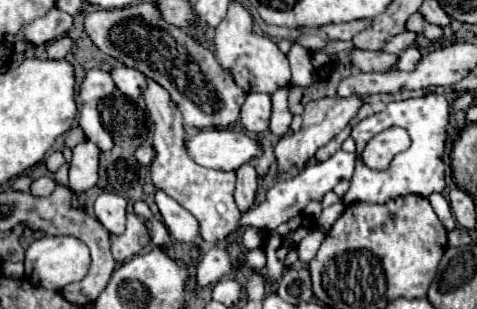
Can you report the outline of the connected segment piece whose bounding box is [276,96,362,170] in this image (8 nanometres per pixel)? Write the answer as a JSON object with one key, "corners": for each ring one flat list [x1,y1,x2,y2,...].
{"corners":[[350,96,350,98,320,98,320,100,314,100,314,102,308,102,306,110,302,114,304,122,302,122,300,132,290,134,290,136,286,134,276,144,278,168,280,170,288,170,292,164,306,164,316,154,316,150,320,146,324,146,338,132,342,132,342,128,346,128,346,124,356,116,360,106,362,106,362,98,360,96]]}

